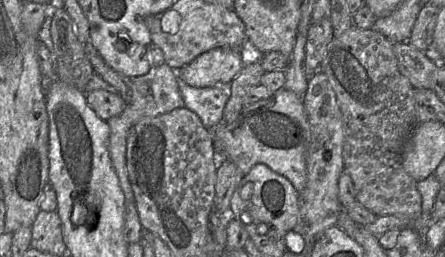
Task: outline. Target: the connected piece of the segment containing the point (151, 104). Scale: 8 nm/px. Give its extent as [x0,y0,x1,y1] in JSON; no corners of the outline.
[106,63,185,202]

